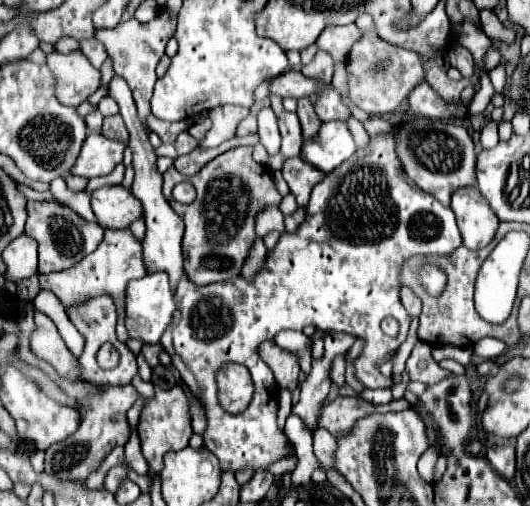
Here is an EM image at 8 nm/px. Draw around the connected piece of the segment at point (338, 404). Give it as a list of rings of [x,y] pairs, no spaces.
[[[337,396],[335,400],[327,402],[321,408],[319,426],[329,430],[331,434],[347,432],[347,428],[351,428],[351,424],[355,424],[355,420],[361,420],[363,416],[369,416],[373,412],[383,412],[383,404],[375,406],[357,396],[355,398]]]

